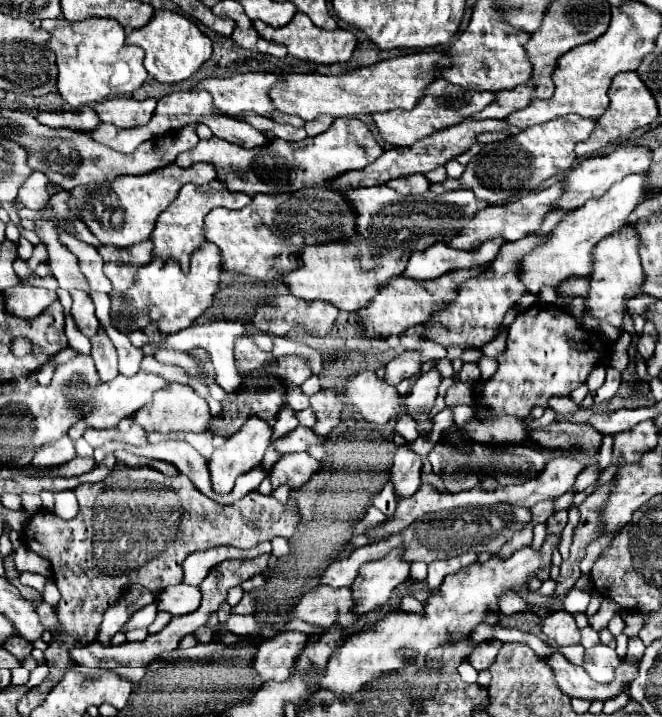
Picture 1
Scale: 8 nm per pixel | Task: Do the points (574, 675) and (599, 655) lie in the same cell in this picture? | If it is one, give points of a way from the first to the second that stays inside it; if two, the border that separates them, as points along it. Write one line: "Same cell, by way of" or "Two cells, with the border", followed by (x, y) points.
Two cells, with the border (583, 665), (583, 669), (596, 682), (607, 684), (612, 682), (612, 680), (616, 677), (617, 667), (620, 667), (620, 664), (623, 663)

